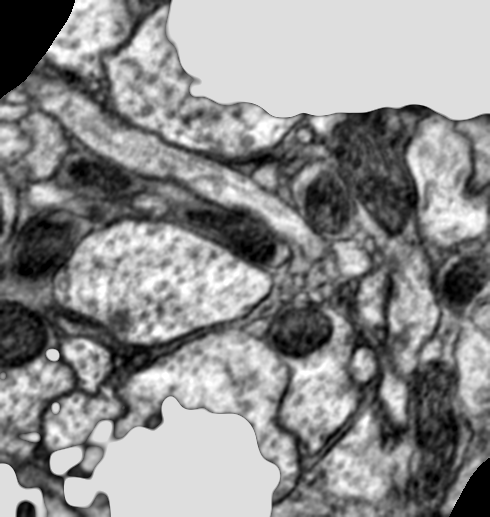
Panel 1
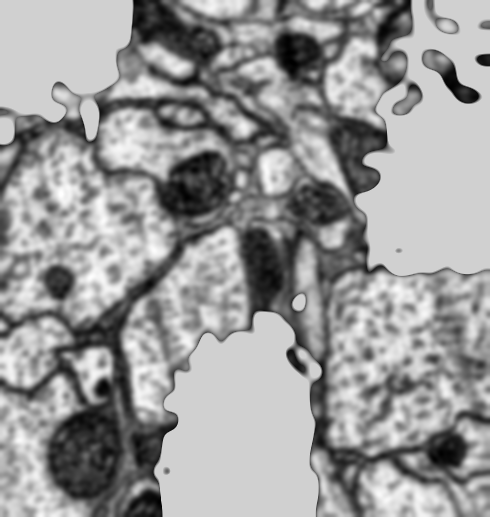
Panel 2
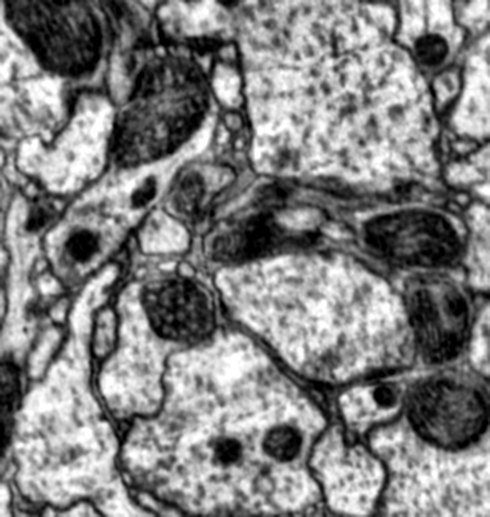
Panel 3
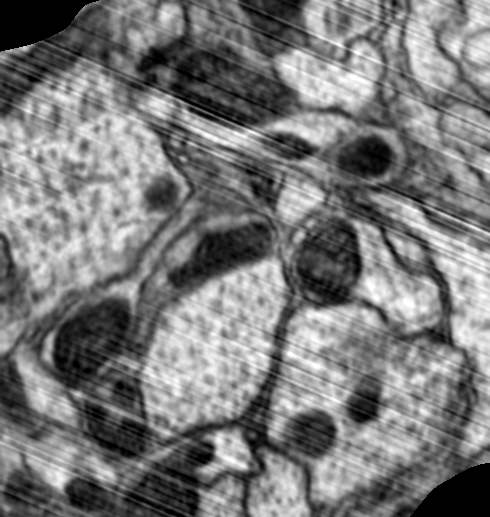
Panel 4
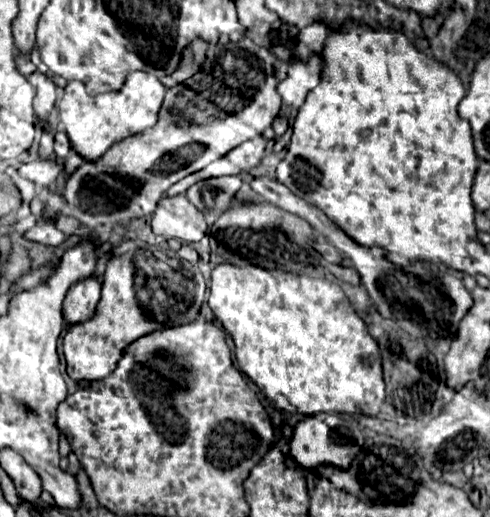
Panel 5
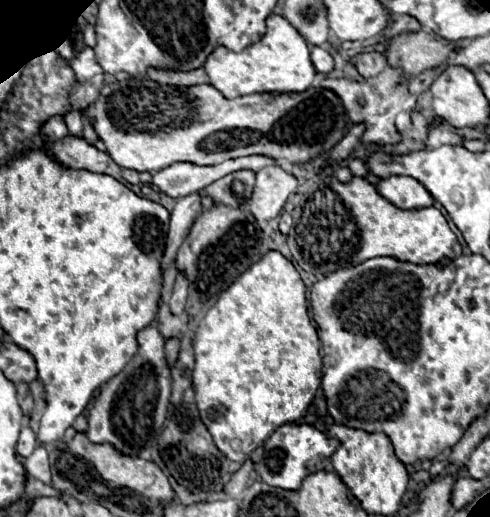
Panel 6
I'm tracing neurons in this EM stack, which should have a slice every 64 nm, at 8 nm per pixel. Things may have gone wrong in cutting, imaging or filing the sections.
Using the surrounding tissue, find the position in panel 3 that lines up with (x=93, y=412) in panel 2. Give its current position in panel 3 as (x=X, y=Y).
(x=404, y=405)

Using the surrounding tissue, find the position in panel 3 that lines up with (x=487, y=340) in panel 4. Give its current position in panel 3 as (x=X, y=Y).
(x=89, y=461)

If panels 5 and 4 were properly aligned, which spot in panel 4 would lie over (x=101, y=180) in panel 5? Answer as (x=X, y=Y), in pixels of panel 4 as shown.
(x=361, y=144)

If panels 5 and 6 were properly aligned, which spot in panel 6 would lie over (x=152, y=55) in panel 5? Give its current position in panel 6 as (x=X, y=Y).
(x=190, y=41)

